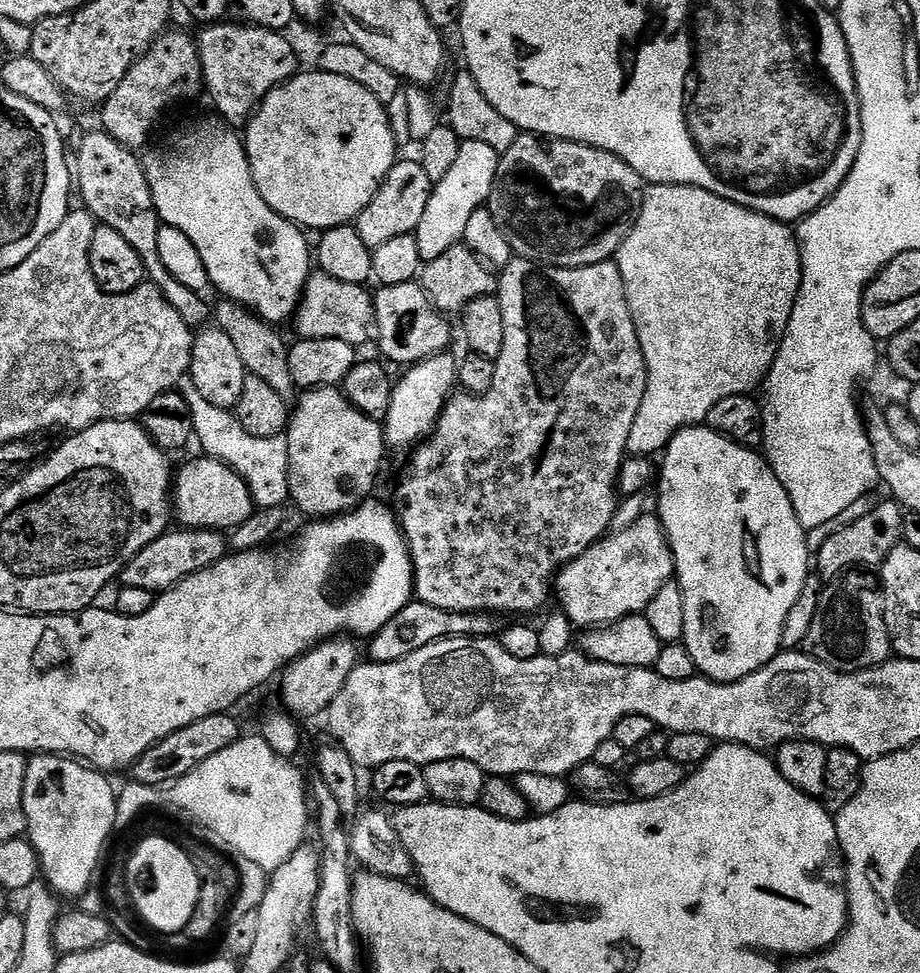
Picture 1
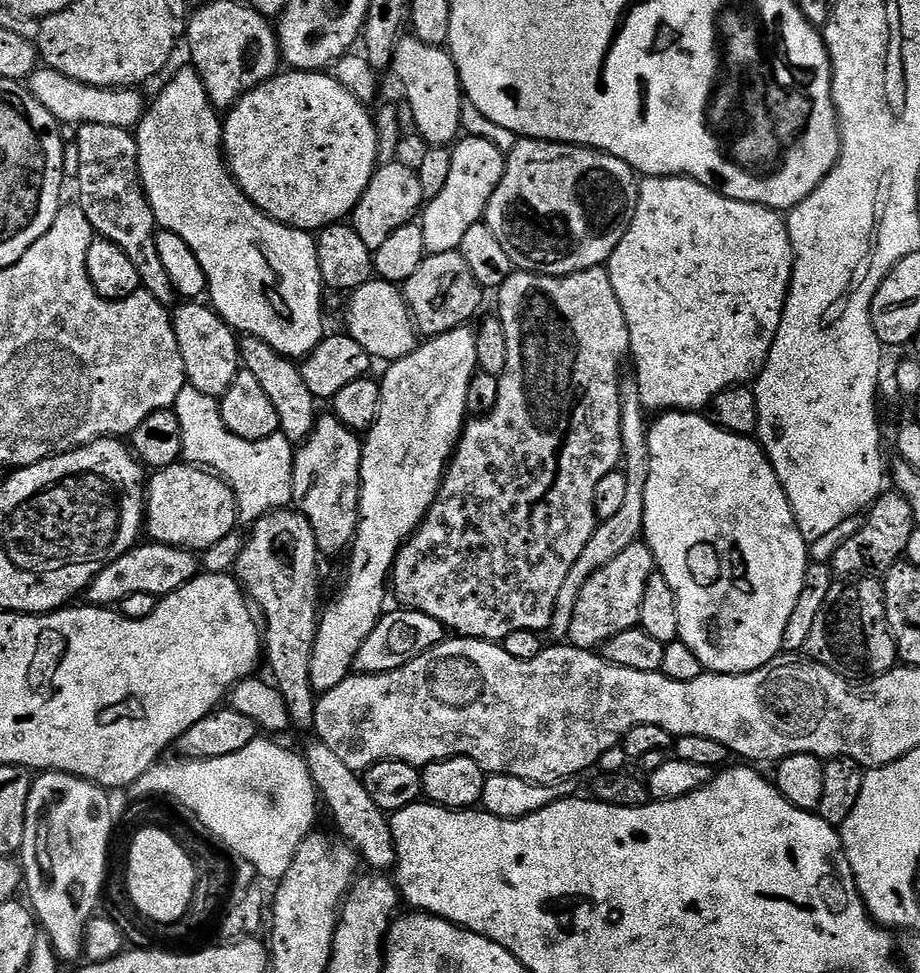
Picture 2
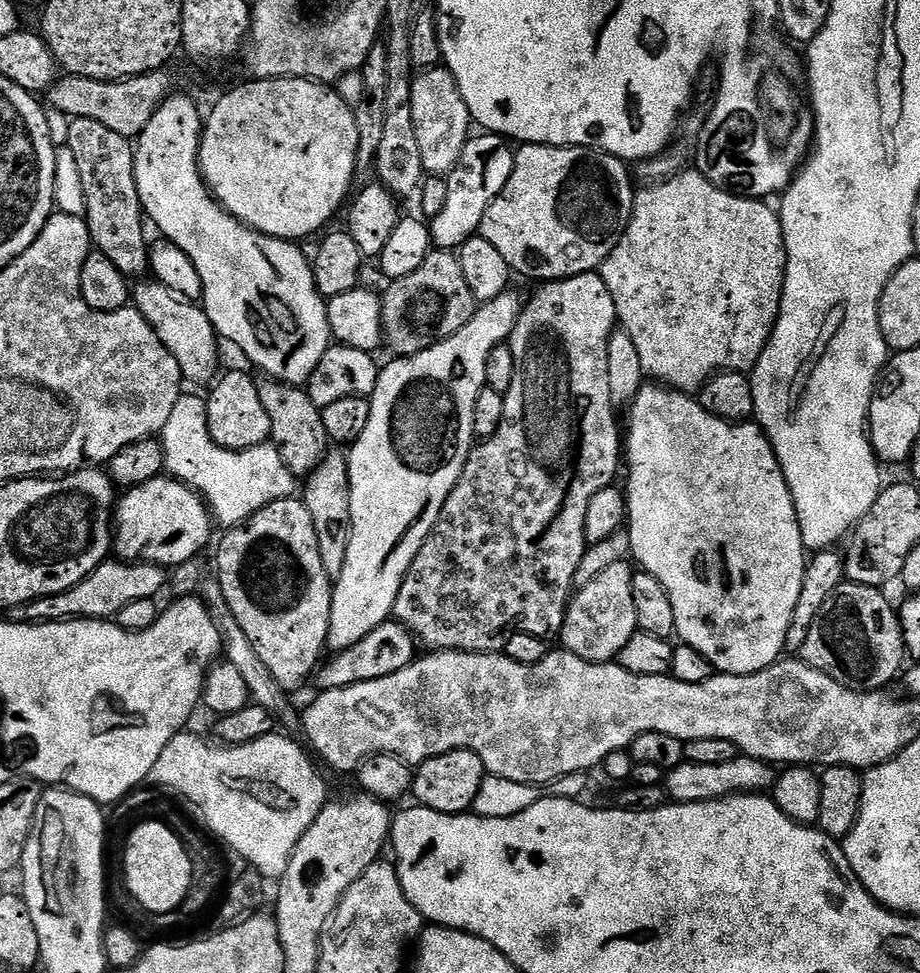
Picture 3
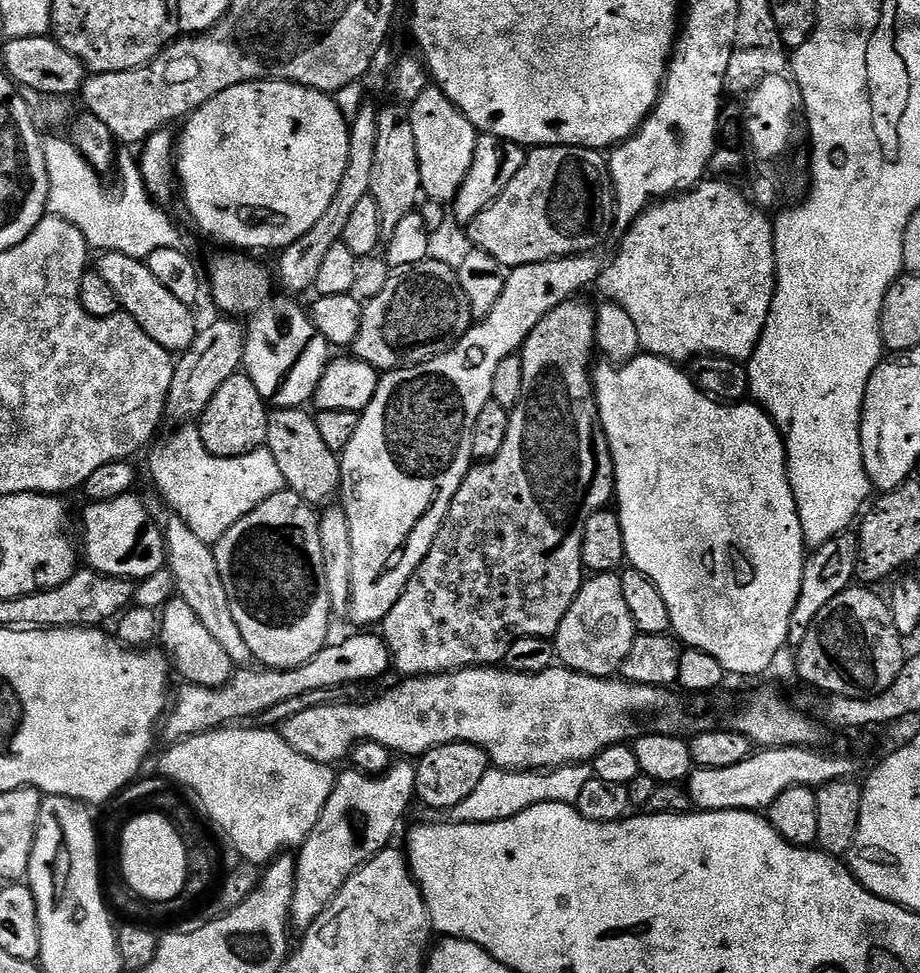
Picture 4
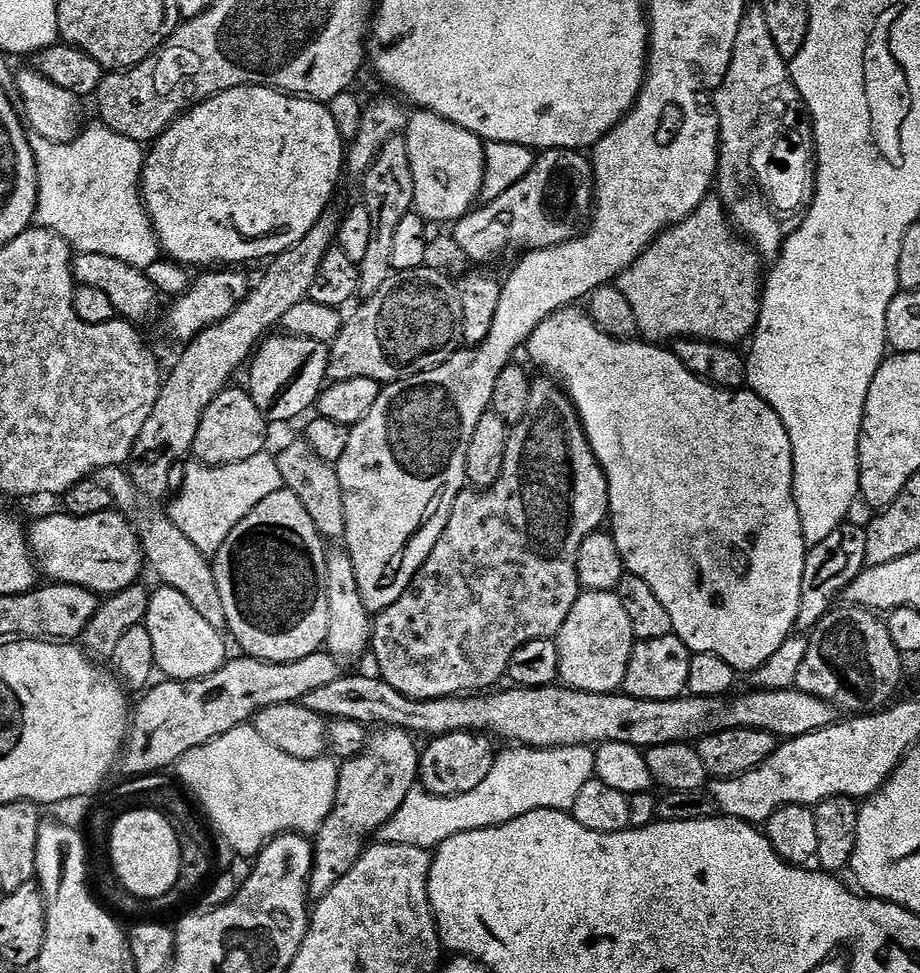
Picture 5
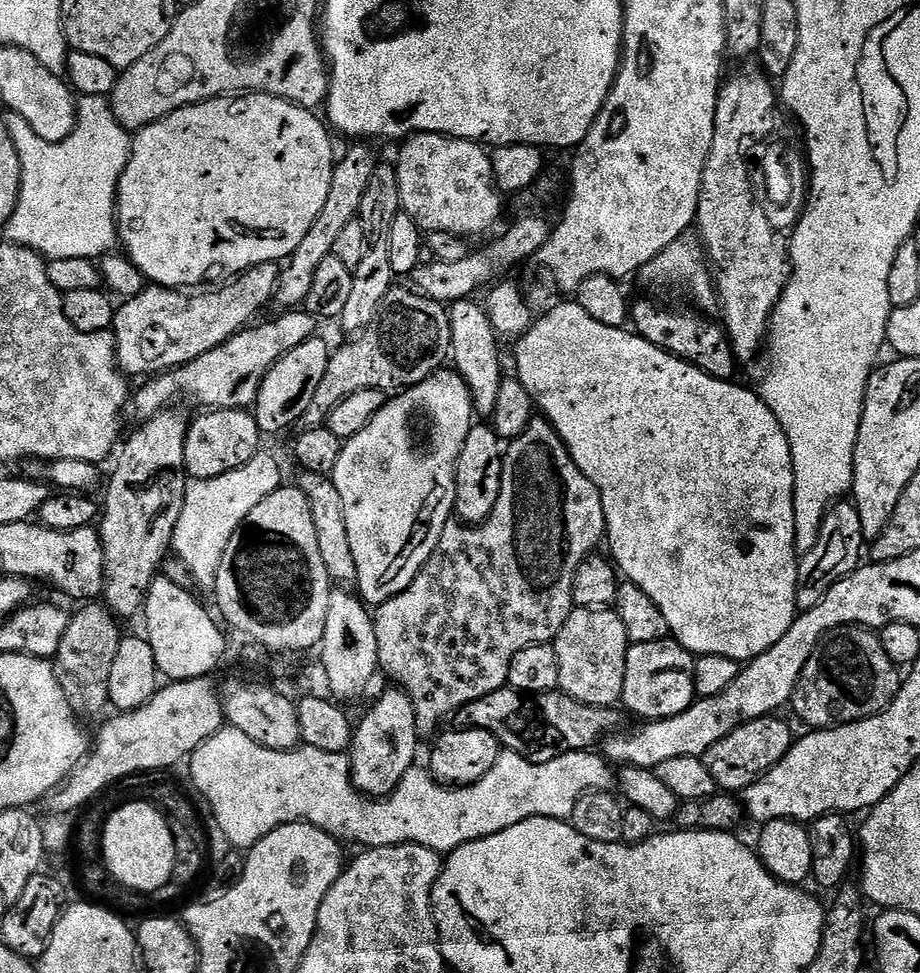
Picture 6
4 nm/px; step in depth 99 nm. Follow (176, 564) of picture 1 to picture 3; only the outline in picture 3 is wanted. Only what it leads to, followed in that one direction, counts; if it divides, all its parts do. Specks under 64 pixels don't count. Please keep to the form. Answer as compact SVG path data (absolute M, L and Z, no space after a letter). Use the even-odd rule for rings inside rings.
M109 558L70 590L11 609L10 619L13 624L42 624L53 620L112 620L120 613L122 606L130 606L130 602L156 600L169 580L169 573L156 564L128 563L119 558Z

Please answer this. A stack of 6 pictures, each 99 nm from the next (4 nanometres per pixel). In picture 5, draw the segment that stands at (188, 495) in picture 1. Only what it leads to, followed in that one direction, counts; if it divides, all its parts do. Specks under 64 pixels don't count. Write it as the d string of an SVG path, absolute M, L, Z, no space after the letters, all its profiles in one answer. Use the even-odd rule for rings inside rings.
M111 508L92 515L59 515L34 521L26 532L32 559L49 581L82 586L107 598L141 579L140 574L146 568L143 543L137 533L128 532L130 522L121 511Z

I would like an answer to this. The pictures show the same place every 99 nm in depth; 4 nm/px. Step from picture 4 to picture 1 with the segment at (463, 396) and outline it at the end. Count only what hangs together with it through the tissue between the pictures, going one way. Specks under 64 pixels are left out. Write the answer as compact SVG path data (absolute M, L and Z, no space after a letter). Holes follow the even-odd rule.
M452 354L431 356L421 364L413 364L404 377L395 381L388 416L382 422L384 438L389 449L408 448L432 435L450 393L457 387L457 357ZM348 638L326 640L283 669L284 681L280 684L280 696L284 699L286 706L284 708L293 717L323 717L327 713L334 698L338 698L342 686L346 686L346 678L350 678L350 674L356 669L358 657L356 657L356 648L352 644L355 643Z

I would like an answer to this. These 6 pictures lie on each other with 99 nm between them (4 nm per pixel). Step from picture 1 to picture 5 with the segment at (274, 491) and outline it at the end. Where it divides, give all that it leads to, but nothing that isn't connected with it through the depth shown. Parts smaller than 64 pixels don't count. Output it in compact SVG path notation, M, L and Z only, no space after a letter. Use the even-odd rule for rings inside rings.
M265 450L254 454L246 462L238 462L230 466L211 468L209 464L192 462L184 472L184 481L180 484L180 493L172 504L170 515L174 526L182 530L186 536L203 554L212 558L230 532L268 494L273 494L284 487L282 474L278 471L276 456Z

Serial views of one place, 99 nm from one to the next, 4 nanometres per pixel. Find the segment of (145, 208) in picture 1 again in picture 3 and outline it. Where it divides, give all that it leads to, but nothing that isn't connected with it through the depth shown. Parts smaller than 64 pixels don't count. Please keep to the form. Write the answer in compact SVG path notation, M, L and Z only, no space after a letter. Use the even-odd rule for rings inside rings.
M74 118L69 124L68 147L78 162L82 178L85 220L92 244L106 254L124 276L135 278L147 273L149 240L146 240L146 217L138 198L134 178L135 149L129 137L120 135L93 119Z

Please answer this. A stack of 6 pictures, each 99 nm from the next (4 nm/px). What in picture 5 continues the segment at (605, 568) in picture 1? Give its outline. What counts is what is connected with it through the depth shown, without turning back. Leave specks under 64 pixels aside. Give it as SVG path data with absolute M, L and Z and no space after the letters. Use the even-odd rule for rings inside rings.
M581 591L560 635L555 637L560 659L560 680L579 692L606 694L623 689L626 666L630 662L632 646L637 639L630 630L630 618L622 607L620 595L615 592Z

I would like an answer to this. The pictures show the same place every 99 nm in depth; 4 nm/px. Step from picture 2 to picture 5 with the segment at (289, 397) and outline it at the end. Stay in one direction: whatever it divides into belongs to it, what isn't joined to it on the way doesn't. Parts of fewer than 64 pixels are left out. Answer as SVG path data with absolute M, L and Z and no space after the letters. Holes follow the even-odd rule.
M296 438L293 444L285 446L276 456L278 462L278 471L282 474L282 482L284 487L293 491L298 496L299 501L305 506L306 511L310 514L310 519L317 527L317 532L325 541L339 541L346 530L346 502L342 502L342 482L338 482L338 474L333 465L322 462L322 458L318 458L318 454L314 454L314 450L310 450L310 446L302 438Z

